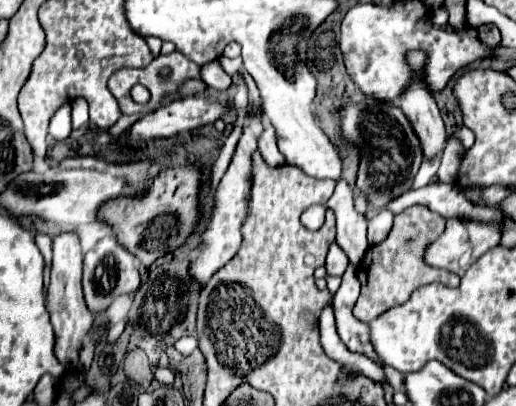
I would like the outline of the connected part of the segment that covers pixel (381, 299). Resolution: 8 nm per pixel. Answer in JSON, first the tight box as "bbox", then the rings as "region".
{"bbox":[354,206,460,322],"region":[[[410,206],[404,212],[396,214],[388,238],[368,250],[361,263],[363,268],[358,270],[361,292],[354,306],[354,316],[358,320],[370,322],[388,308],[404,304],[412,296],[412,292],[420,286],[440,282],[448,288],[456,288],[460,284],[460,278],[456,274],[430,268],[422,262],[424,248],[430,242],[434,242],[444,232],[444,228],[446,228],[446,220],[440,214],[430,212],[426,206]]]}

